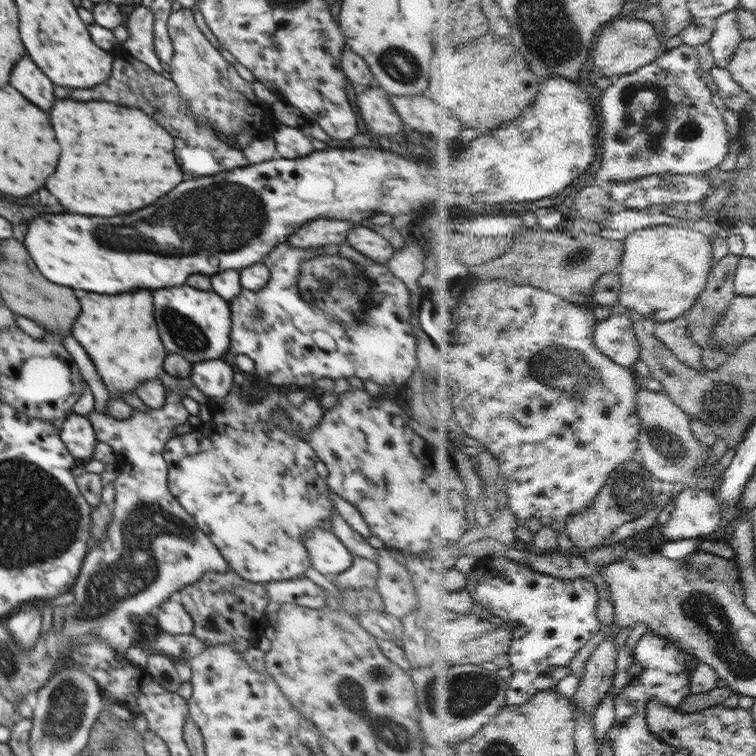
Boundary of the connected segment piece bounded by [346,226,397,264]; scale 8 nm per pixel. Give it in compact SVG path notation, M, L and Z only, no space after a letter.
M364 226L352 228L346 236L346 244L350 244L354 250L368 256L370 260L384 264L397 253L383 236L376 234L370 228L364 228Z

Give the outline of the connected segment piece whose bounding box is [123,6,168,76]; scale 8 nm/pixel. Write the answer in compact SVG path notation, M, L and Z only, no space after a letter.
M146 7L136 8L126 22L130 38L123 43L124 47L139 61L147 64L156 74L168 76L162 69L161 60L157 57L153 44L154 13Z

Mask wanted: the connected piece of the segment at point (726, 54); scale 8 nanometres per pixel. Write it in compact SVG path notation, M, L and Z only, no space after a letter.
M740 9L727 12L717 20L711 44L717 65L722 68L730 69L732 59L745 40L738 18L740 18Z

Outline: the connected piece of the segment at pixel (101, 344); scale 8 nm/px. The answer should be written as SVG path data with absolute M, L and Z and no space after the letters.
M140 290L132 294L88 294L80 298L82 314L76 320L71 334L88 353L107 386L111 398L122 398L125 392L134 392L145 380L159 378L163 372L163 362L168 354L154 320L152 292Z

